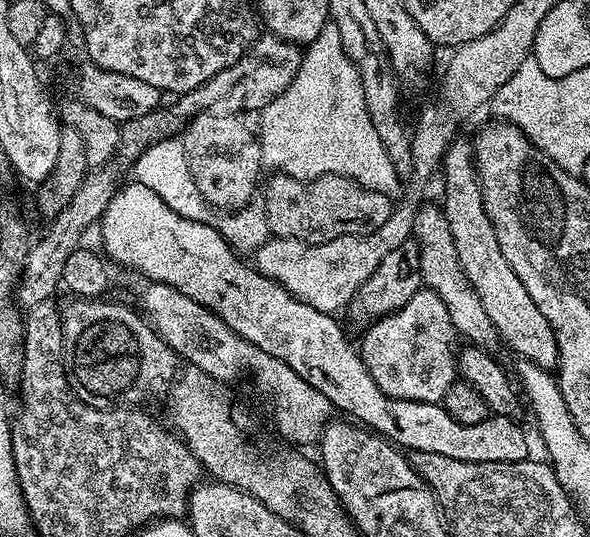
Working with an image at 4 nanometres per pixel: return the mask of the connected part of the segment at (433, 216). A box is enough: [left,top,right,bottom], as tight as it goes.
[413,203,499,348]

